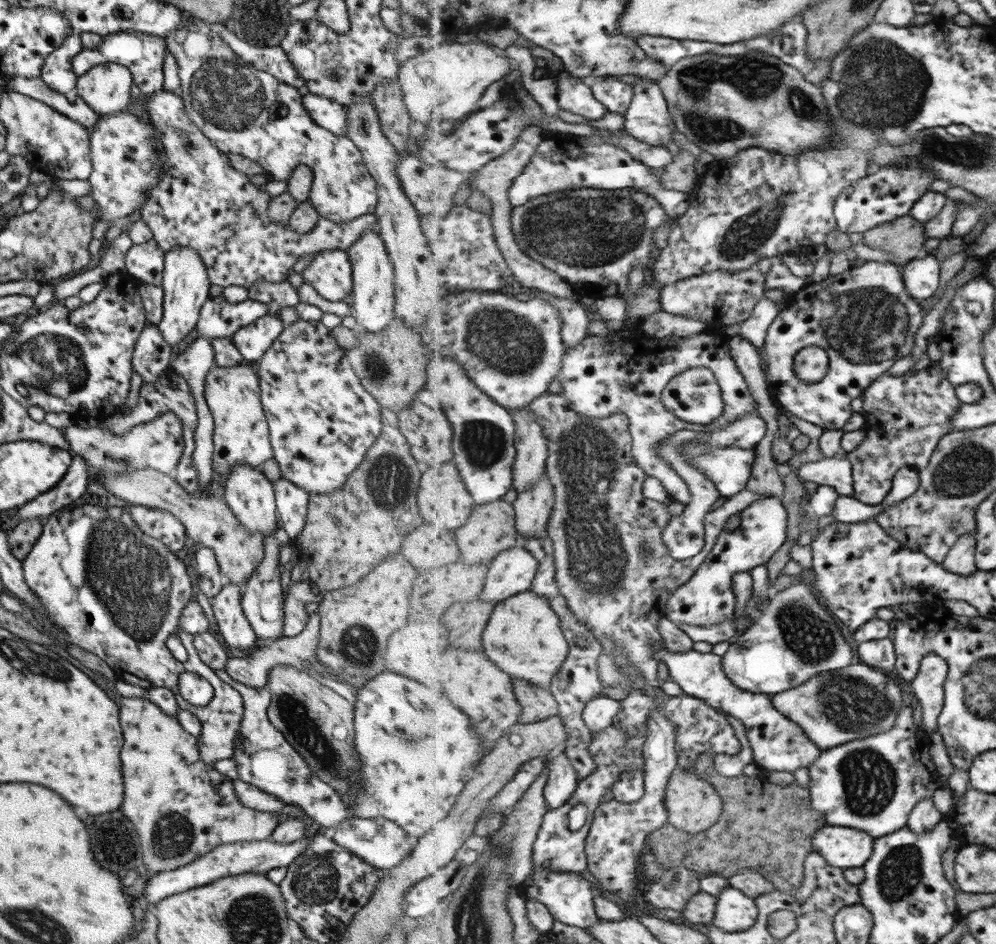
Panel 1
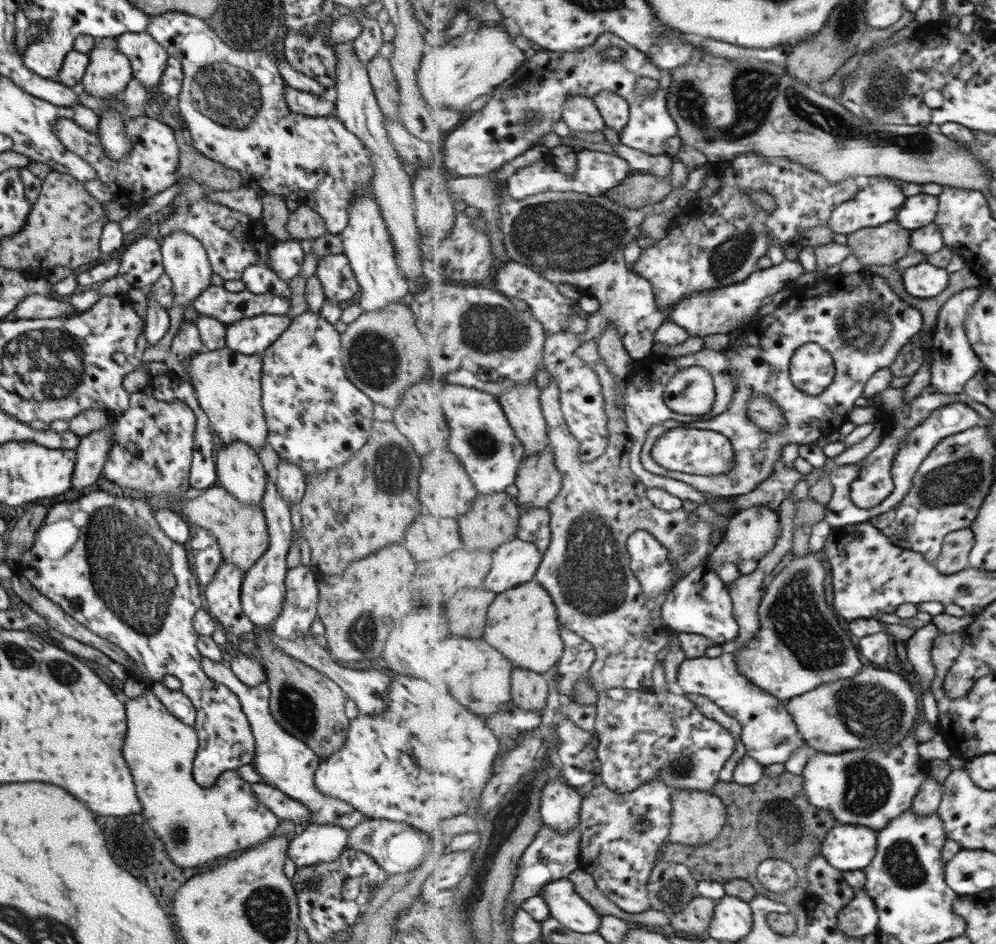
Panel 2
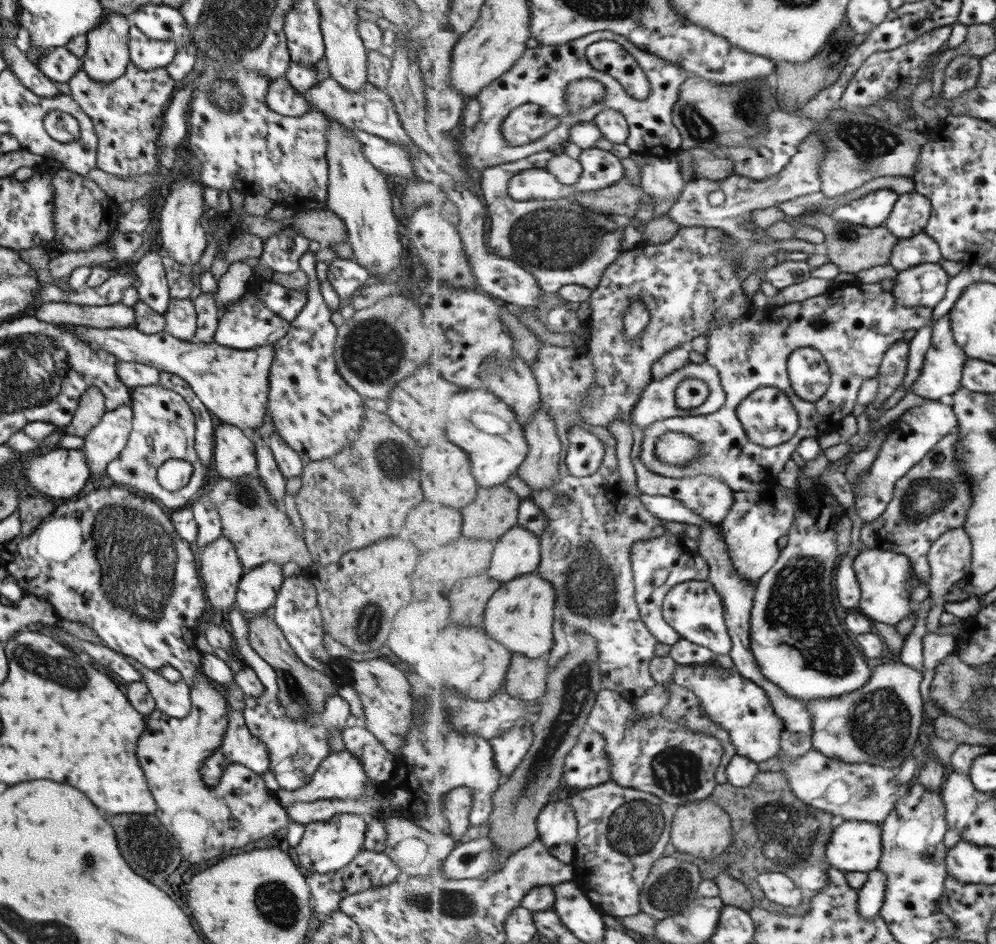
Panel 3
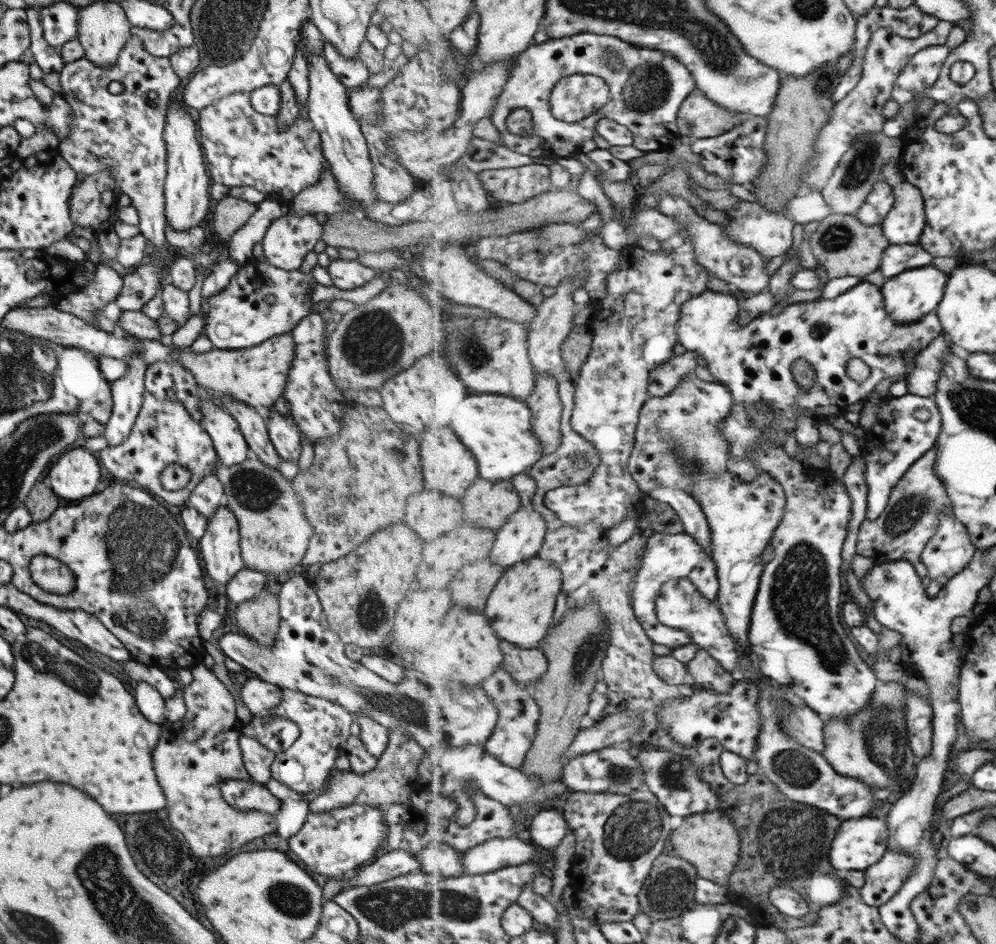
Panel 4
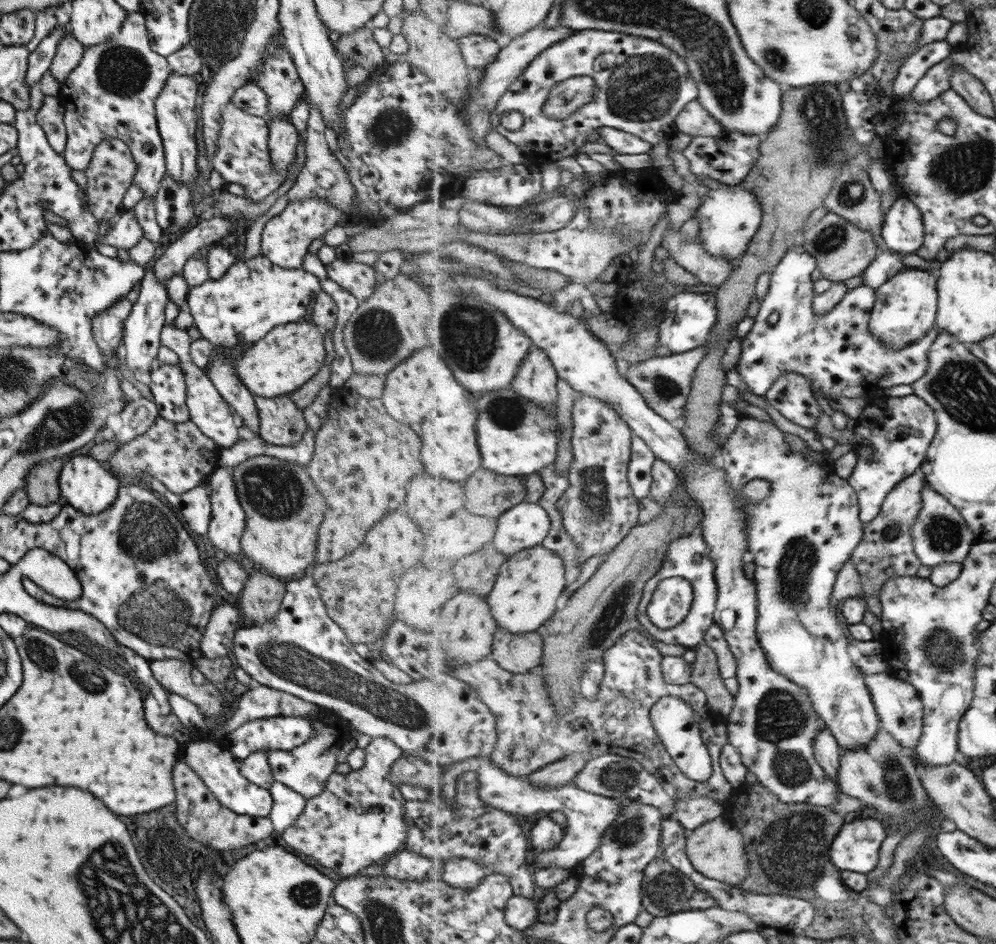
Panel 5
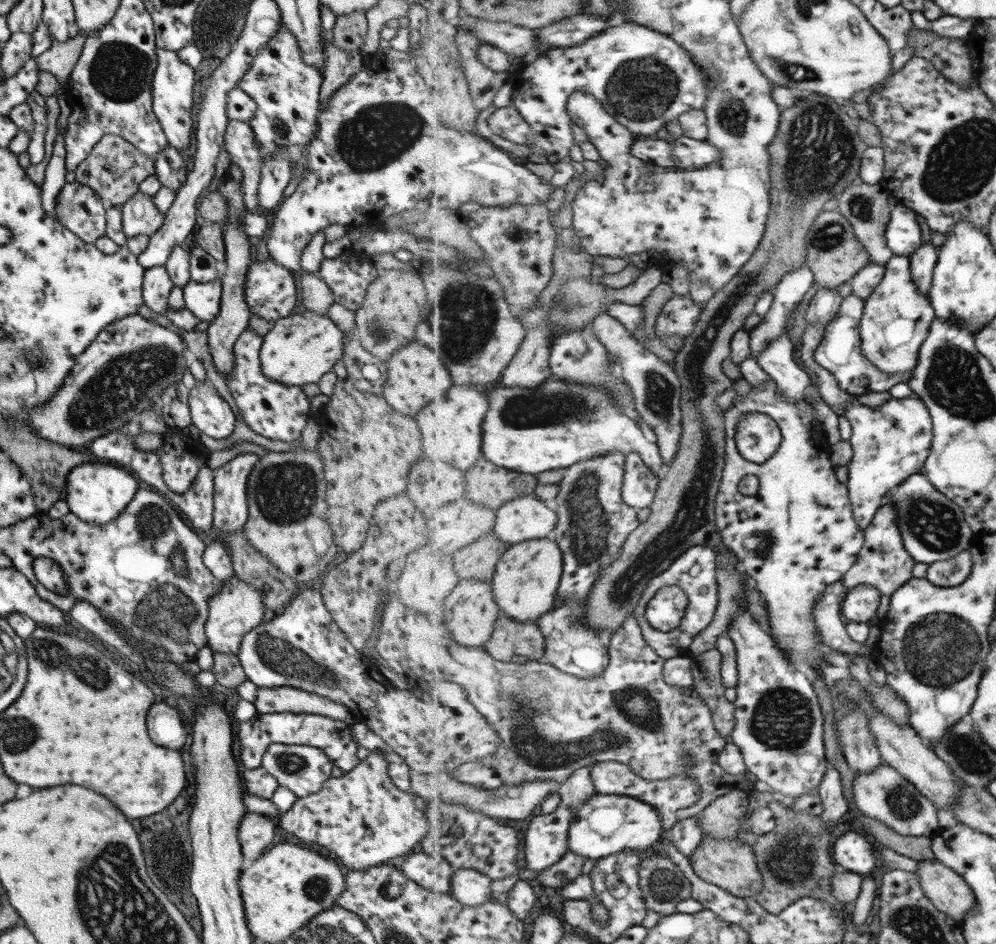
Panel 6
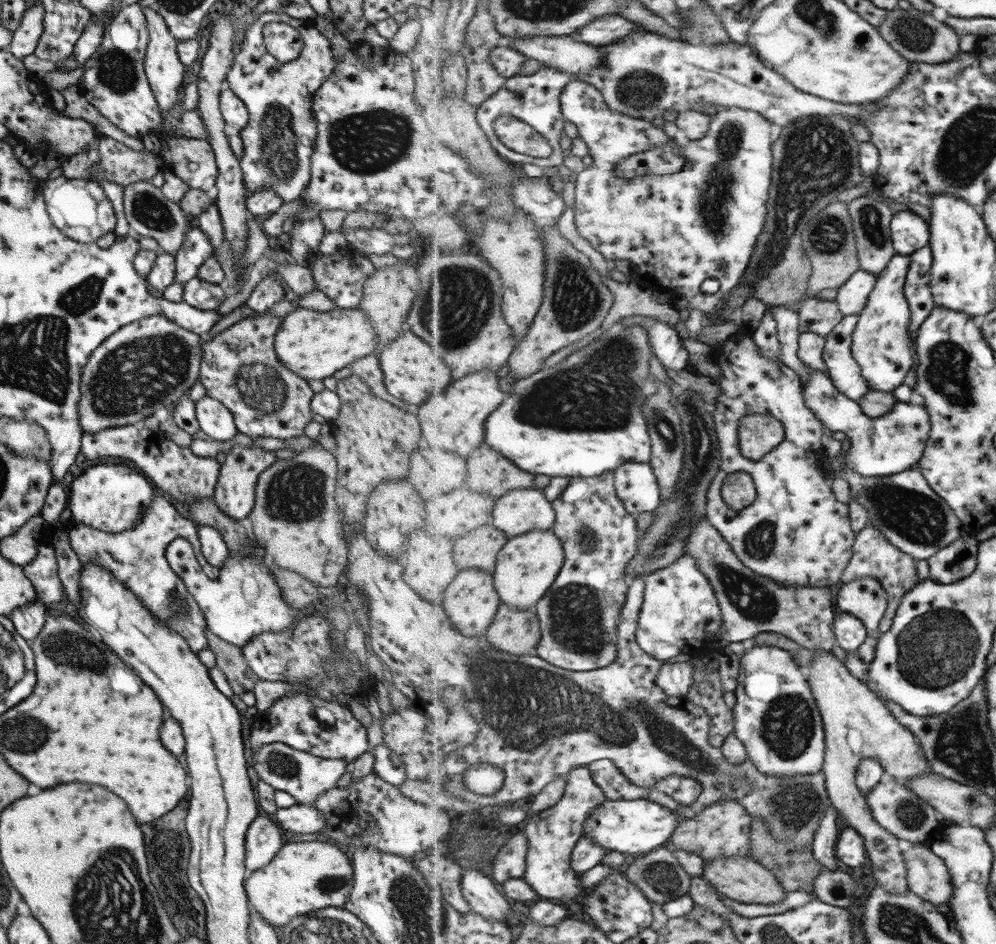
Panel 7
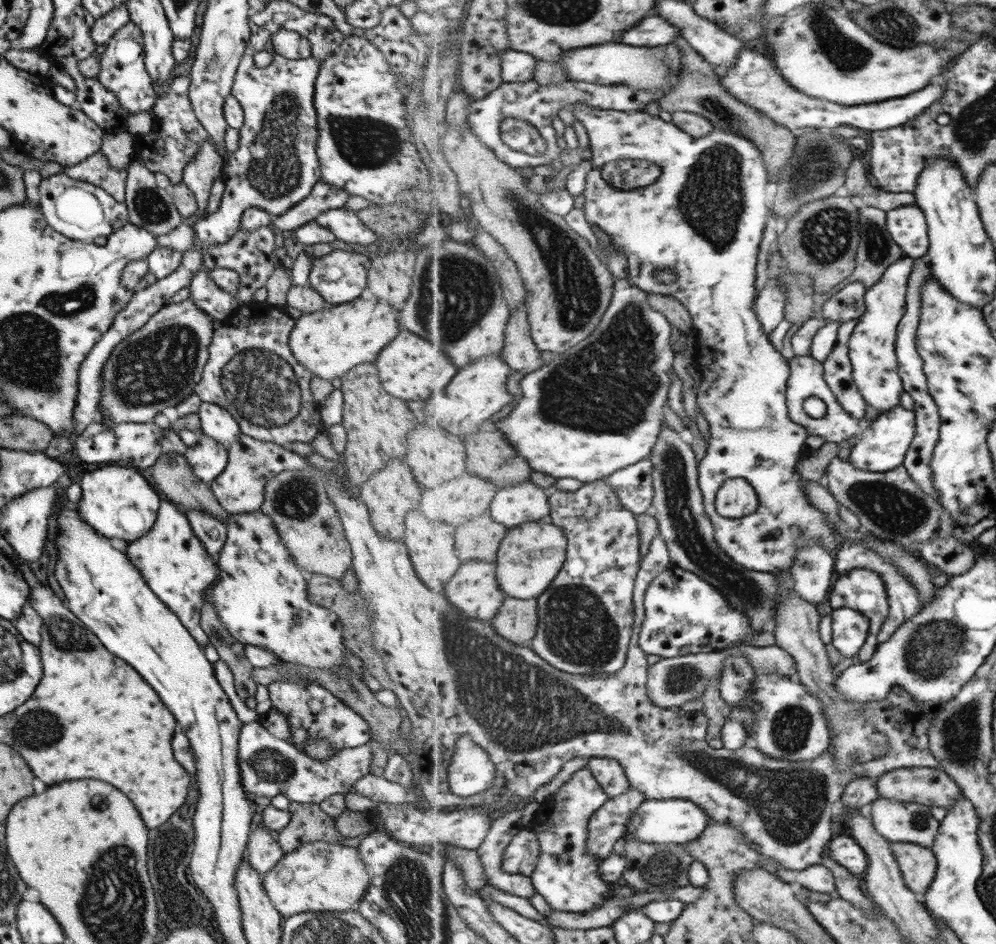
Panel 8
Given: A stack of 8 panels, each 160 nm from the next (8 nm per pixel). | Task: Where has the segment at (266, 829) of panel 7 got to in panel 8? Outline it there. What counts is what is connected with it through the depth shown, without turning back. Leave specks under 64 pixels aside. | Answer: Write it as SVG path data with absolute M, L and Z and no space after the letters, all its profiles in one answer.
M255 830L247 838L244 851L248 865L260 876L283 857L283 851L279 849L277 842L271 838L268 830Z

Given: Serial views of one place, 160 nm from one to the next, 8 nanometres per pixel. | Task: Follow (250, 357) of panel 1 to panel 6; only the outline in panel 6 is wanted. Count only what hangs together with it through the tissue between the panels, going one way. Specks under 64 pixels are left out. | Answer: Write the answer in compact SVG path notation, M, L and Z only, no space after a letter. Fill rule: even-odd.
M271 259L259 263L251 262L244 282L244 299L250 314L257 314L263 318L267 326L271 325L275 319L289 316L297 302L293 273L293 271L275 264ZM220 274L211 282L187 282L182 286L183 304L199 321L212 321L219 310L221 296Z

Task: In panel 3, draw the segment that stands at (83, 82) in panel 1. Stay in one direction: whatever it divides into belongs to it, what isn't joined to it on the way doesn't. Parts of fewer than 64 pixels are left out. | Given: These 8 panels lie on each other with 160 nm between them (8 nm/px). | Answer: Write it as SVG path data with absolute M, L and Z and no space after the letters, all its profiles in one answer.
M109 11L90 31L87 31L86 49L82 56L82 69L91 80L100 83L110 83L123 74L128 57L128 28L130 24L126 17Z

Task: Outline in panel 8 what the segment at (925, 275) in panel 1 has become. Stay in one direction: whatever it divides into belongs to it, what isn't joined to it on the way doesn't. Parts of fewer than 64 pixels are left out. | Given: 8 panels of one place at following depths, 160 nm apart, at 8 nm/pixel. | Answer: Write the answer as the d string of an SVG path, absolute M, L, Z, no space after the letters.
M905 256L892 264L881 280L866 292L866 313L858 318L858 326L850 340L850 358L854 366L854 380L858 382L867 405L875 407L881 413L889 413L902 404L906 391L900 376L898 358L898 326L906 315L907 291L910 276L916 268L915 259Z

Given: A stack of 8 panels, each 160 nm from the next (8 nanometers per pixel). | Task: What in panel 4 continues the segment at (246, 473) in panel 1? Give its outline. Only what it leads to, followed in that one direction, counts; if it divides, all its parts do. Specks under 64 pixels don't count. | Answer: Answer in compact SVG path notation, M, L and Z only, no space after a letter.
M203 393L199 395L202 426L210 436L217 453L218 466L235 466L251 457L248 446L239 430L235 419L223 408L215 406Z

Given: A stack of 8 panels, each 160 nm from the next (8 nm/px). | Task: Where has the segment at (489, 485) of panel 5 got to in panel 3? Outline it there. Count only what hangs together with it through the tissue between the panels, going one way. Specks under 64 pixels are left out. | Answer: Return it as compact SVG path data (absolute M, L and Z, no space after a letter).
M506 483L495 488L481 487L474 502L462 509L463 534L489 538L490 541L499 540L518 525L522 501Z

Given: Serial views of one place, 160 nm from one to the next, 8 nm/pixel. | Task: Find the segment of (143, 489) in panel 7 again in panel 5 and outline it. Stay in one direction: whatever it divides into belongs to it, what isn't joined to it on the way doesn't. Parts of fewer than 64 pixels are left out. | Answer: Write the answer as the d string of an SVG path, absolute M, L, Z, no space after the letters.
M85 455L69 457L63 463L59 470L57 484L66 504L85 515L103 512L115 500L118 488L121 486L115 474L101 468L99 461Z

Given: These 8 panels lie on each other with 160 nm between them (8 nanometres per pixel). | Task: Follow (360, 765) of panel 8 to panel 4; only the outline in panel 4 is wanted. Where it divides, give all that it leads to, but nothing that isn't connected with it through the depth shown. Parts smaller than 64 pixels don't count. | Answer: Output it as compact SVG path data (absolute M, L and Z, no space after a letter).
M280 688L280 691L280 703L266 716L261 717L281 717L290 720L299 727L299 736L289 748L274 753L274 759L270 764L270 778L299 794L308 794L312 790L319 790L330 771L334 769L333 760L341 753L345 740L349 738L349 726L353 716L328 700L307 696L287 688Z

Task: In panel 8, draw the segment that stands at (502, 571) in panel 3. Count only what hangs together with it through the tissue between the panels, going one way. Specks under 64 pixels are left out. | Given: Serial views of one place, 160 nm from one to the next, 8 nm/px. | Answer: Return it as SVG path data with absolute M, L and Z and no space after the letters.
M531 480L500 488L491 504L493 518L507 528L549 519L551 509L547 490Z

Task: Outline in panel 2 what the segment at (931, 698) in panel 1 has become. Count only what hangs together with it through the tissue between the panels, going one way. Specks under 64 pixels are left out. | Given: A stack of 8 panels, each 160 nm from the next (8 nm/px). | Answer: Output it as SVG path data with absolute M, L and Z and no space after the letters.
M930 621L929 624L917 629L916 633L907 641L908 660L918 674L920 680L918 687L925 693L935 691L933 684L936 678L936 668L932 648L940 633L938 626Z

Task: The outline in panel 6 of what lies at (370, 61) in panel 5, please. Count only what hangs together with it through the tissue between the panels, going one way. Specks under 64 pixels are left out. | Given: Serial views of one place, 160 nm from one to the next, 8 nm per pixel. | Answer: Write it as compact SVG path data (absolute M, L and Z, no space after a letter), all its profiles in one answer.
M353 11L343 16L335 16L330 36L333 44L341 50L359 51L367 32L364 13Z

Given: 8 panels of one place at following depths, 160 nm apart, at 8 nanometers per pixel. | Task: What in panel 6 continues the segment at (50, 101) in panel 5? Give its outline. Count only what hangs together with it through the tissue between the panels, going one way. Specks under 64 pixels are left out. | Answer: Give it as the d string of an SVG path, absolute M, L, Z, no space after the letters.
M56 131L53 141L51 157L44 170L43 182L40 185L40 201L43 210L52 219L55 219L53 207L55 206L55 196L65 183L64 172L64 136Z

